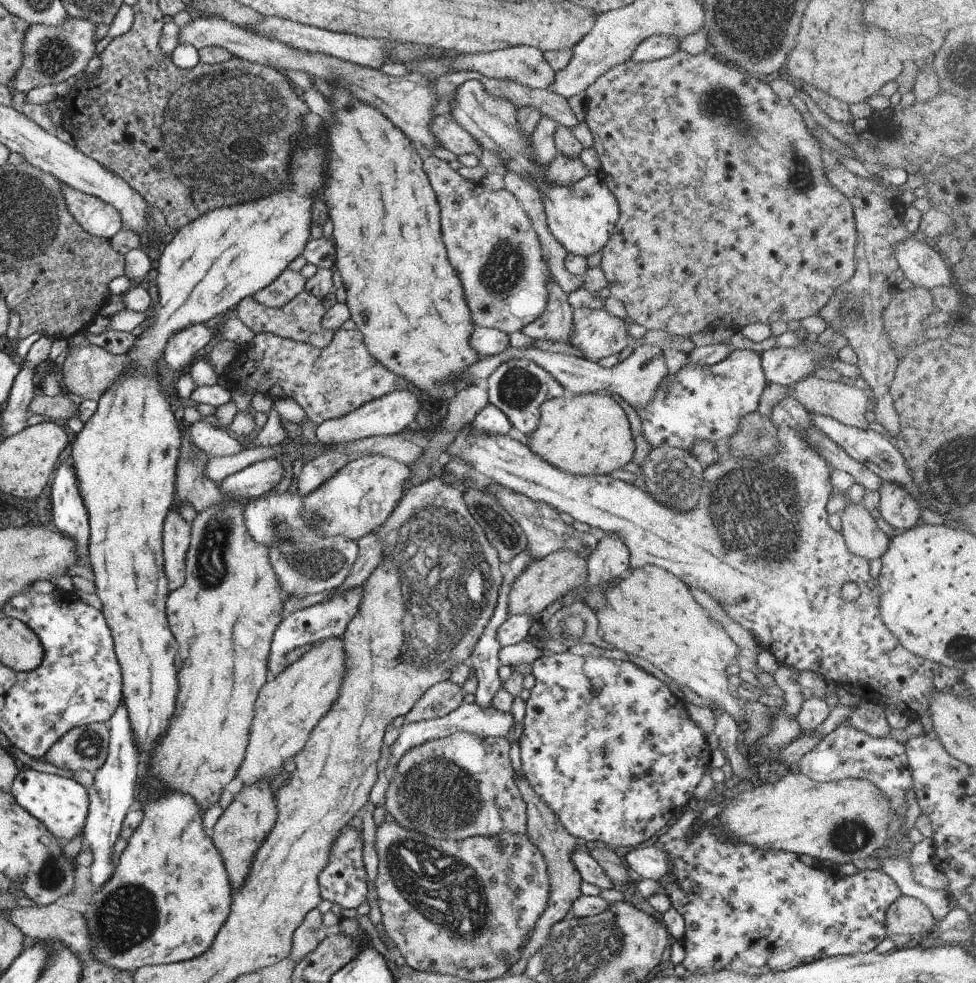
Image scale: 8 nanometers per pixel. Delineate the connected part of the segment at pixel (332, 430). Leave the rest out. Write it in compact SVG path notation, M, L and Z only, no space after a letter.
M406 389L394 391L364 403L356 410L350 410L349 413L341 416L341 418L327 420L317 425L317 428L315 428L315 439L320 446L327 447L329 445L341 444L341 442L368 438L369 436L402 433L403 430L413 425L413 420L420 408L420 403L412 392Z

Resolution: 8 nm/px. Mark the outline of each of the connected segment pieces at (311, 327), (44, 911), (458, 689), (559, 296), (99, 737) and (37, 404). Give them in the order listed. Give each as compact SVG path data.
M305 291L299 292L283 308L267 308L267 306L261 306L261 304L255 302L252 296L247 296L237 304L235 312L237 312L237 318L239 318L241 323L254 335L273 334L273 336L279 336L279 338L305 343L321 349L332 340L334 334L334 332L329 332L329 330L321 330L321 316L326 312L323 304L321 304L321 299L315 298L315 296L311 296Z
M49 904L47 906L33 906L27 908L11 908L5 910L3 914L7 918L7 922L11 922L22 934L26 941L49 941L59 942L67 946L79 960L79 964L84 965L89 961L93 961L91 956L91 940L87 934L87 926L85 926L85 918L83 914L57 906L57 904Z
M449 679L439 682L415 702L413 708L404 715L403 724L443 718L462 704L464 695L462 686L451 684Z
M551 270L549 272L549 280L547 280L547 303L545 310L541 315L533 320L530 324L523 326L519 332L525 334L527 338L537 340L552 340L553 342L564 342L571 338L573 334L573 324L571 324L571 316L574 310L569 306L567 294L563 293Z
M103 722L71 728L43 756L43 760L63 770L95 773L108 752L108 728Z
M33 396L33 400L27 406L27 417L39 414L48 421L68 420L71 417L78 418L78 407L67 396Z

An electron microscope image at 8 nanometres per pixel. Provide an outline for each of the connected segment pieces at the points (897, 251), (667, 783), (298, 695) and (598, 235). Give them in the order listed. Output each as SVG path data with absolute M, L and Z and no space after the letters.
M916 235L897 242L893 246L893 256L904 278L911 282L913 287L929 290L955 282L941 256L925 242L919 242Z
M567 651L549 653L533 660L531 674L535 679L535 686L531 688L529 698L524 704L523 735L517 741L521 770L533 792L559 818L559 824L568 834L586 842L603 842L609 849L633 848L648 842L663 826L683 814L685 806L693 801L695 788L703 772L709 768L712 741L705 738L701 730L689 719L683 701L671 694L664 682L628 661L623 662L621 659L606 656L575 656Z
M327 638L311 646L281 674L269 678L257 694L253 720L249 728L248 742L243 761L235 772L242 786L251 786L259 780L273 782L283 771L283 763L291 760L303 749L319 718L327 714L339 694L343 666L343 642L339 638Z
M544 174L535 178L535 184L541 192L546 226L559 246L573 256L588 256L603 250L613 234L614 225L618 218L618 206L615 198L607 189L600 176L588 176L567 186L549 186L545 182Z

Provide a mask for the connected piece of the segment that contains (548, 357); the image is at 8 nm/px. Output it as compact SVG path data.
M510 345L495 356L480 357L477 362L473 362L471 366L467 366L463 370L463 378L469 380L470 383L482 383L487 379L493 370L507 360L529 360L539 368L543 368L561 387L562 390L573 392L573 394L586 394L606 392L619 396L625 404L637 413L645 408L645 404L655 396L657 386L661 384L661 380L666 378L667 366L663 362L661 350L652 345L638 346L623 360L612 368L601 368L593 361L577 358L571 354L555 354L554 352L544 352L534 348L512 348Z

